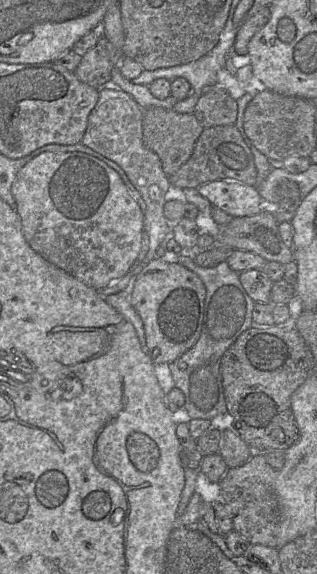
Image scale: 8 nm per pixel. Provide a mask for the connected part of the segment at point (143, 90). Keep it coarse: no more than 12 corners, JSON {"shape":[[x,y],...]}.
{"shape":[[119,64],[111,82],[128,93],[142,109],[155,106],[173,109],[178,101],[172,95],[156,98],[148,85],[124,78]]}

